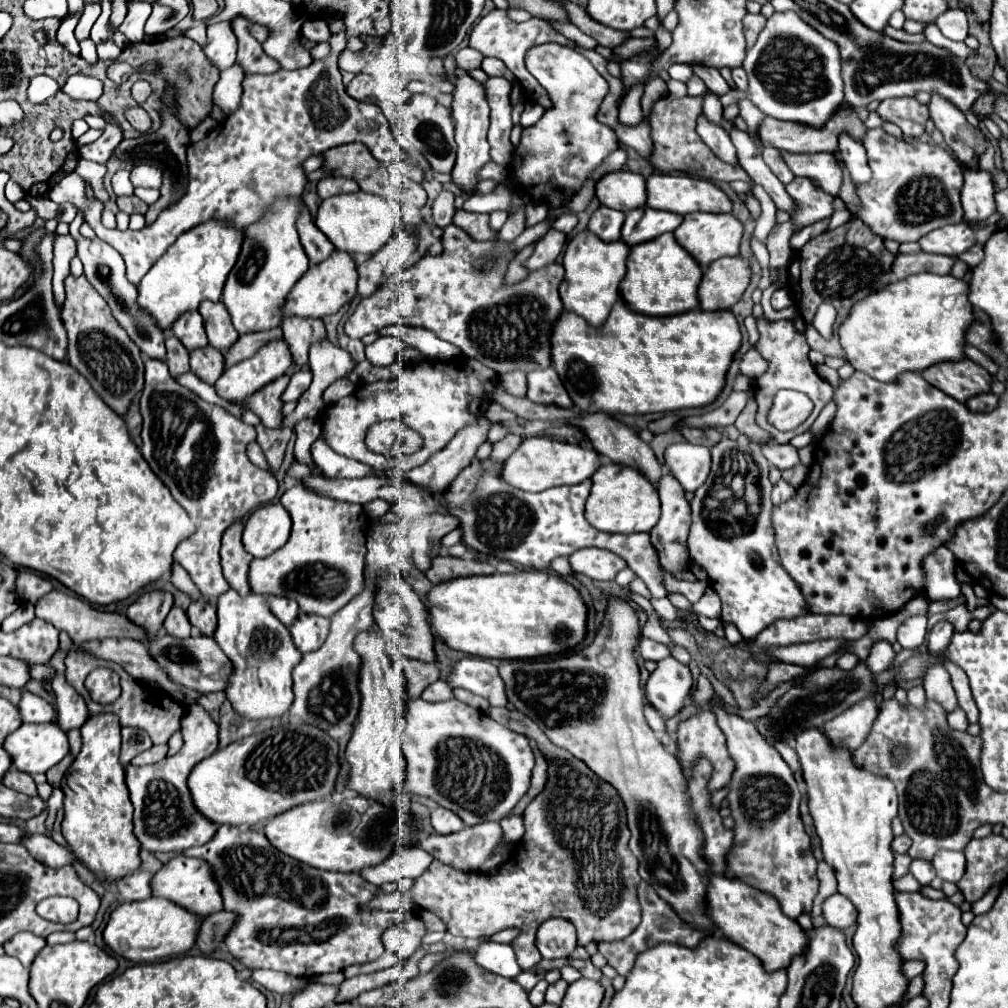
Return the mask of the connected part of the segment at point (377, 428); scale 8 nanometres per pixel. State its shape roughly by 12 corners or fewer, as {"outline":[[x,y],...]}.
{"outline":[[400,420],[378,422],[366,446],[386,456],[416,452],[422,442]]}

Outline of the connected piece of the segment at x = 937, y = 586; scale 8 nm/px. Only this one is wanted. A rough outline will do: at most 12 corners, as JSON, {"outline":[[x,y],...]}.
{"outline":[[940,546],[922,560],[932,602],[956,600],[956,558]]}

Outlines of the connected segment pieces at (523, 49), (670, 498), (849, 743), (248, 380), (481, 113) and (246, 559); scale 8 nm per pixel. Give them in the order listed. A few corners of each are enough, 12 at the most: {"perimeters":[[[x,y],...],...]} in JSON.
{"perimeters":[[[492,10],[470,32],[470,46],[498,58],[520,80],[526,98],[550,98],[526,70],[530,48],[572,40],[546,20],[512,22]],[[668,472],[658,494],[660,522],[650,532],[662,568],[688,572],[692,522],[684,488]],[[874,698],[822,726],[836,746],[858,748],[878,718]],[[284,340],[230,366],[216,382],[220,398],[242,406],[242,420],[260,418],[246,398],[292,368]],[[456,70],[454,182],[474,192],[490,160],[488,102],[480,82]],[[242,520],[222,536],[222,570],[238,594],[250,594],[254,556],[242,546]]]}

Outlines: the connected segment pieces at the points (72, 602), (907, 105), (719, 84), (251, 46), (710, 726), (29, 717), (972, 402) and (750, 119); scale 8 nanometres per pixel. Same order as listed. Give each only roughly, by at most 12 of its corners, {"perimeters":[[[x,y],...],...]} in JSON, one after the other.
{"perimeters":[[[52,590],[36,616],[68,632],[74,644],[146,640],[126,616]],[[888,98],[876,112],[904,136],[926,130],[928,108],[916,98]],[[698,64],[694,74],[714,94],[726,94],[728,82],[716,68]],[[232,18],[238,62],[246,74],[270,74],[282,68],[266,56],[250,34],[252,22]],[[710,710],[678,726],[678,758],[706,756],[712,792],[730,782],[734,760]],[[22,692],[18,712],[22,722],[52,720],[52,706]],[[980,394],[966,402],[970,412],[990,412],[998,404],[998,396]],[[740,100],[740,116],[748,124],[748,134],[752,142],[762,150],[754,130],[758,122],[766,118],[762,110],[758,110],[750,100]]]}

